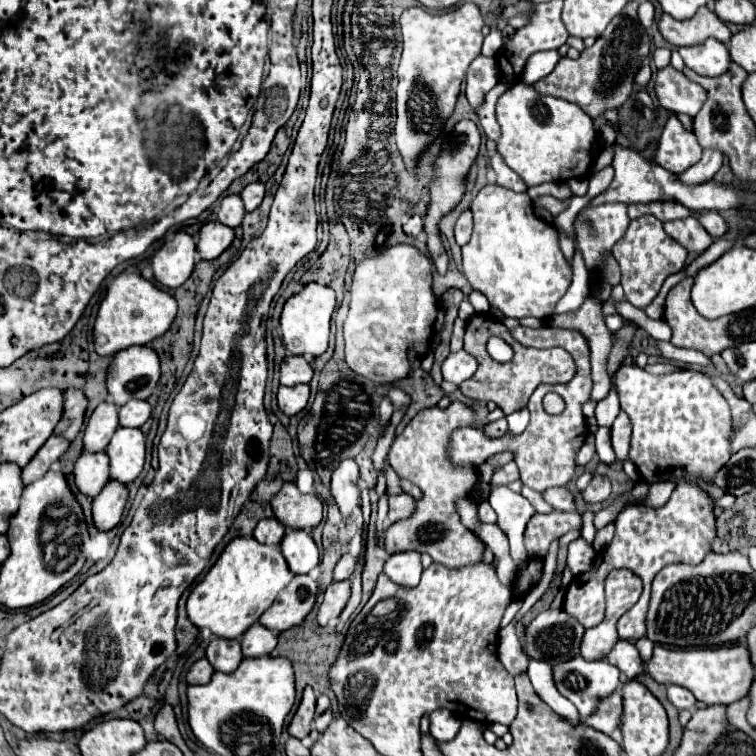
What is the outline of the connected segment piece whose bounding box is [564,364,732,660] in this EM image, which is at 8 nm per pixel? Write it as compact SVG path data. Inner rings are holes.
M630 364L630 366L622 366L618 370L618 374L614 378L614 386L620 396L620 406L630 416L630 422L632 422L632 442L630 442L628 460L638 468L644 482L656 482L658 478L662 478L664 474L670 472L670 476L676 482L676 488L674 488L670 500L666 502L666 506L662 506L660 510L652 510L652 508L638 506L638 504L624 508L616 518L616 536L614 536L612 544L604 552L600 552L596 568L588 574L576 576L570 584L570 588L566 590L564 610L572 618L576 618L584 628L588 628L584 632L584 640L580 644L580 654L586 660L604 660L608 656L610 648L620 639L640 640L640 638L644 638L650 586L652 586L654 576L666 564L674 564L674 562L700 564L704 560L704 556L710 552L710 546L716 538L714 500L698 484L698 480L712 484L712 476L716 476L716 472L732 456L732 444L728 444L728 440L732 440L732 416L730 416L732 412L730 412L724 396L710 384L710 380L704 374L700 374L696 370L682 370L676 374L654 376L654 374L648 374L646 370L640 370L636 364ZM604 578L606 578L606 618L604 618Z

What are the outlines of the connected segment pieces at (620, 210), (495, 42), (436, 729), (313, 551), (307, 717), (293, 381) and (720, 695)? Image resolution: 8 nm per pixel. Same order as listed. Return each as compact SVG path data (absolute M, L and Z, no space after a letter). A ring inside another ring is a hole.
M624 202L585 207L577 214L574 222L575 248L584 254L586 266L596 280L605 255L611 253L614 242L624 236L628 224L628 204Z
M494 26L492 32L484 38L484 46L482 46L482 54L484 54L484 56L496 56L496 52L500 50L500 46L502 46L500 28L502 28L502 26Z
M438 708L436 712L430 714L430 732L436 740L446 742L452 740L456 736L456 732L460 730L460 718L452 716L452 712L448 712L448 708Z
M286 530L280 550L282 550L292 574L308 574L320 562L318 548L316 548L312 536L304 530Z
M310 686L304 688L304 696L302 696L302 702L288 726L288 732L294 736L294 738L306 738L310 734L310 724L314 720L314 712L316 712L316 694Z
M288 356L280 366L280 384L296 386L308 384L312 380L312 366L304 356Z
M654 646L654 654L646 664L648 674L662 684L680 684L688 688L696 700L704 704L732 704L746 696L752 684L752 664L746 646L722 646L712 650L670 650Z

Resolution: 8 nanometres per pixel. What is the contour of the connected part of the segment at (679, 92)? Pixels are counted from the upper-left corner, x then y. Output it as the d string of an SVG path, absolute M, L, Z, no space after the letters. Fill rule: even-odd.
M666 66L658 70L656 94L662 108L678 114L698 114L706 100L706 92L700 84L690 82L682 72Z

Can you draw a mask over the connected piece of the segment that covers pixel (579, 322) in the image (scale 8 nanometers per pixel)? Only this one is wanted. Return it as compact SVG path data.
M588 298L580 310L572 314L552 316L552 326L580 330L588 344L592 356L592 400L602 400L610 390L610 376L608 375L608 355L612 347L612 332L606 328L604 318L600 314L602 302L596 298Z

